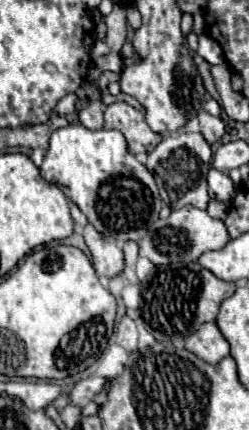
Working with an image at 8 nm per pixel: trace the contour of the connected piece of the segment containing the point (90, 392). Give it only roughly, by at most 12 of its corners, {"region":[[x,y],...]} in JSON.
{"region":[[105,379],[79,381],[69,391],[69,403],[85,407],[103,391]]}

